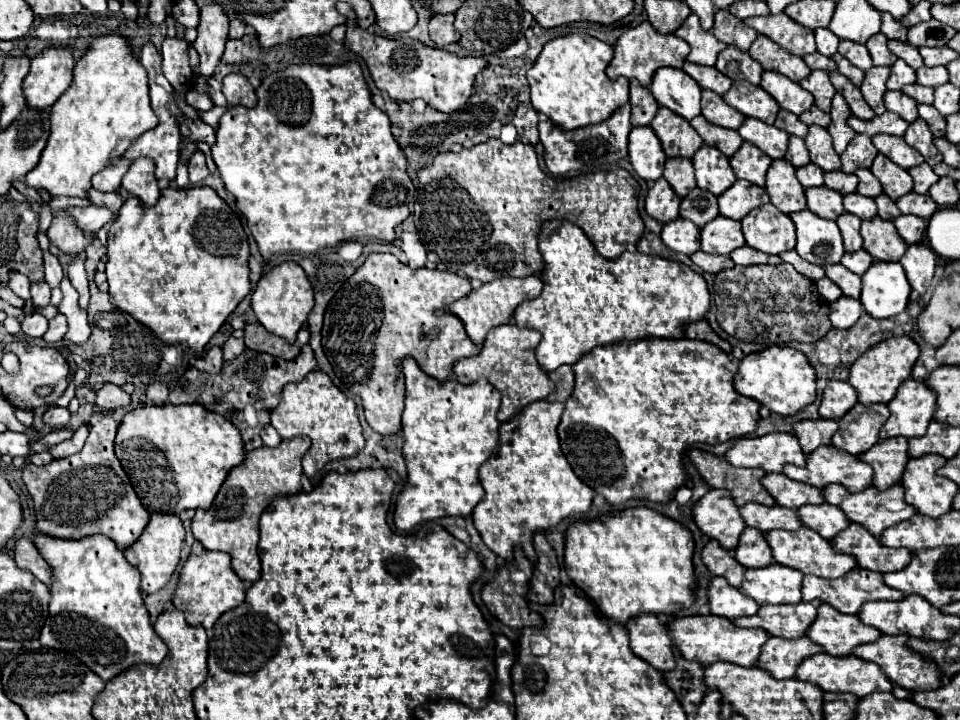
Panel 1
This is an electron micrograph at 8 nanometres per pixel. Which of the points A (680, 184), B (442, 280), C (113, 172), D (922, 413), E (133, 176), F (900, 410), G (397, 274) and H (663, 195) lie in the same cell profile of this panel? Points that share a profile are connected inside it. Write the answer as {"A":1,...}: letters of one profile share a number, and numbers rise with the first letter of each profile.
{"A":1,"B":2,"C":3,"D":4,"E":5,"F":4,"G":2,"H":6}

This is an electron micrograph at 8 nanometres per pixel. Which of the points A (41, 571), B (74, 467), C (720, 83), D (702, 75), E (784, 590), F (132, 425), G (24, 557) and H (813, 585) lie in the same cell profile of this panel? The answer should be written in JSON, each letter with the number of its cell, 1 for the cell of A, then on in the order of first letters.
{"A":1,"B":2,"C":3,"D":3,"E":4,"F":5,"G":1,"H":6}

